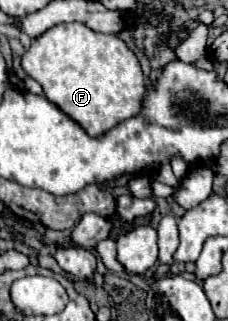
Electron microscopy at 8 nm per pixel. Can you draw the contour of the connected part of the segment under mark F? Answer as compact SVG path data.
M78 22L56 24L38 38L34 38L22 54L22 68L44 88L44 96L64 114L68 114L76 124L80 124L90 136L102 136L126 118L136 116L140 112L142 96L146 92L140 62L126 46L126 42L120 40L116 34L100 34Z

